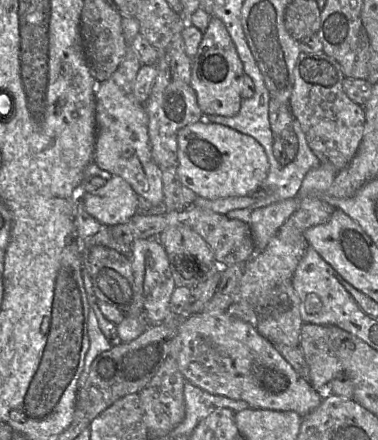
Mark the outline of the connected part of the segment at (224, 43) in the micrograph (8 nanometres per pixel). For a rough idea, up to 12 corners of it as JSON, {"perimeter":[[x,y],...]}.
{"perimeter":[[217,17],[190,85],[205,116],[236,116],[245,75]]}

